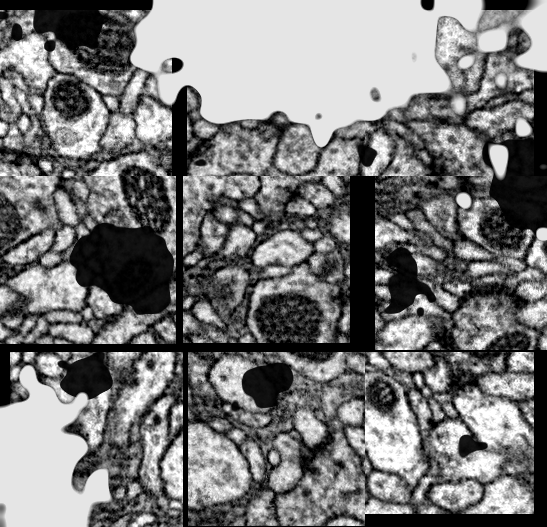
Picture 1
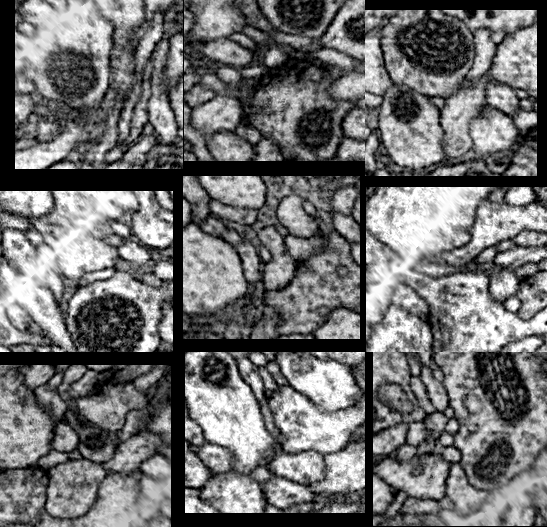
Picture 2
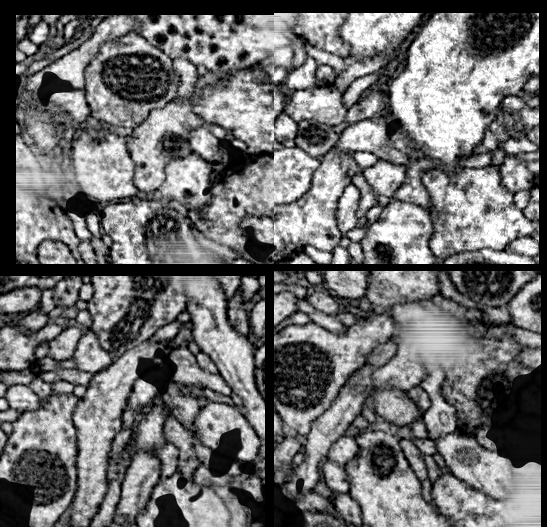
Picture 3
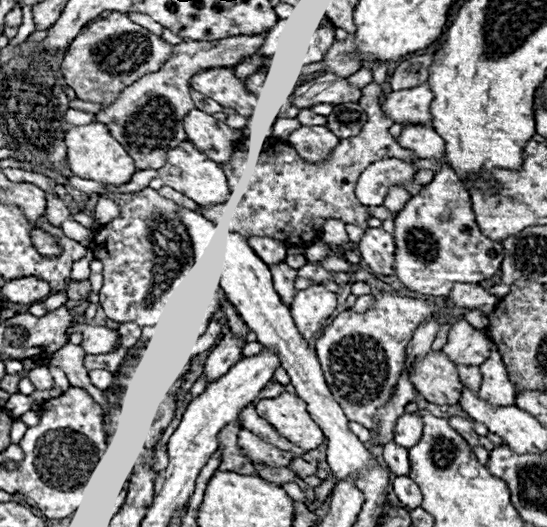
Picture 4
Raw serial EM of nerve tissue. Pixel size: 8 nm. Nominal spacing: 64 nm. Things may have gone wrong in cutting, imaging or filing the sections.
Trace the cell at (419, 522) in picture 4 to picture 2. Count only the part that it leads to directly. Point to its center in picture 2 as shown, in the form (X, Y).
(218, 459)

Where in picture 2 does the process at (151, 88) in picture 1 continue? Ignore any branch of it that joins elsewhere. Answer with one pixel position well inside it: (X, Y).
(499, 96)

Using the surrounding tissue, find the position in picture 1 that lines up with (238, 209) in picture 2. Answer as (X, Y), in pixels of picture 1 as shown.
(249, 413)

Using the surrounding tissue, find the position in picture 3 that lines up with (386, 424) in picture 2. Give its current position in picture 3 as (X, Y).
(24, 280)

